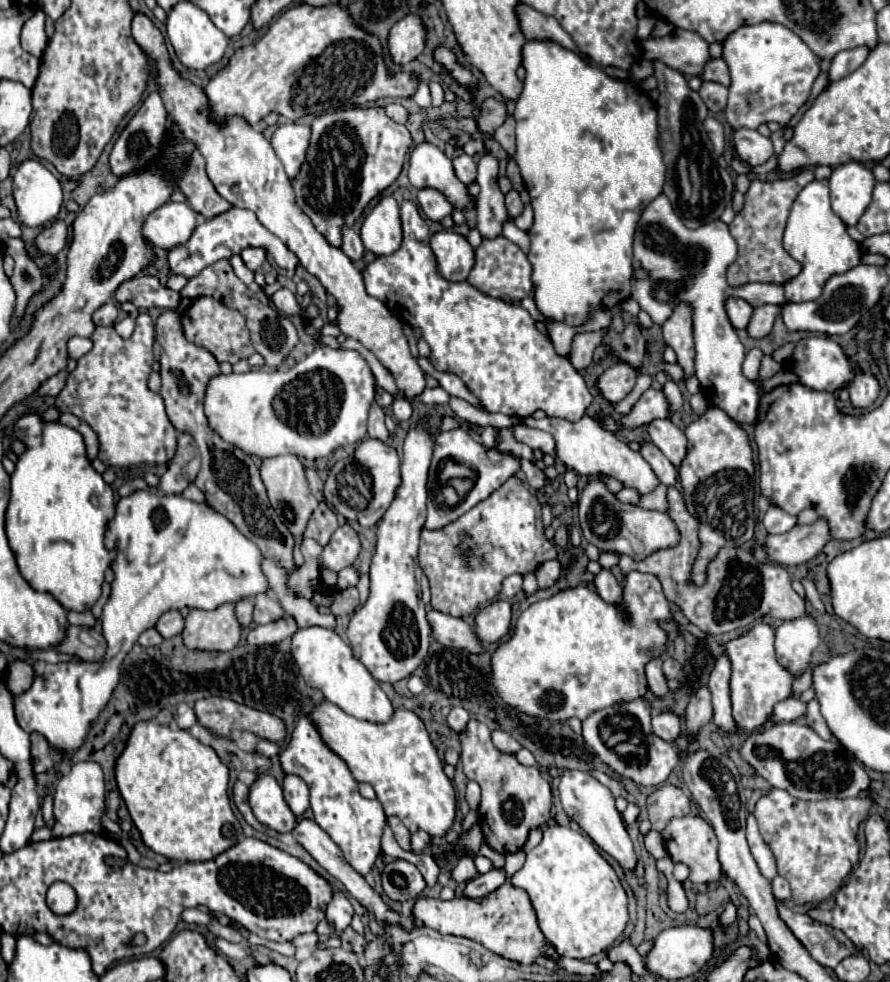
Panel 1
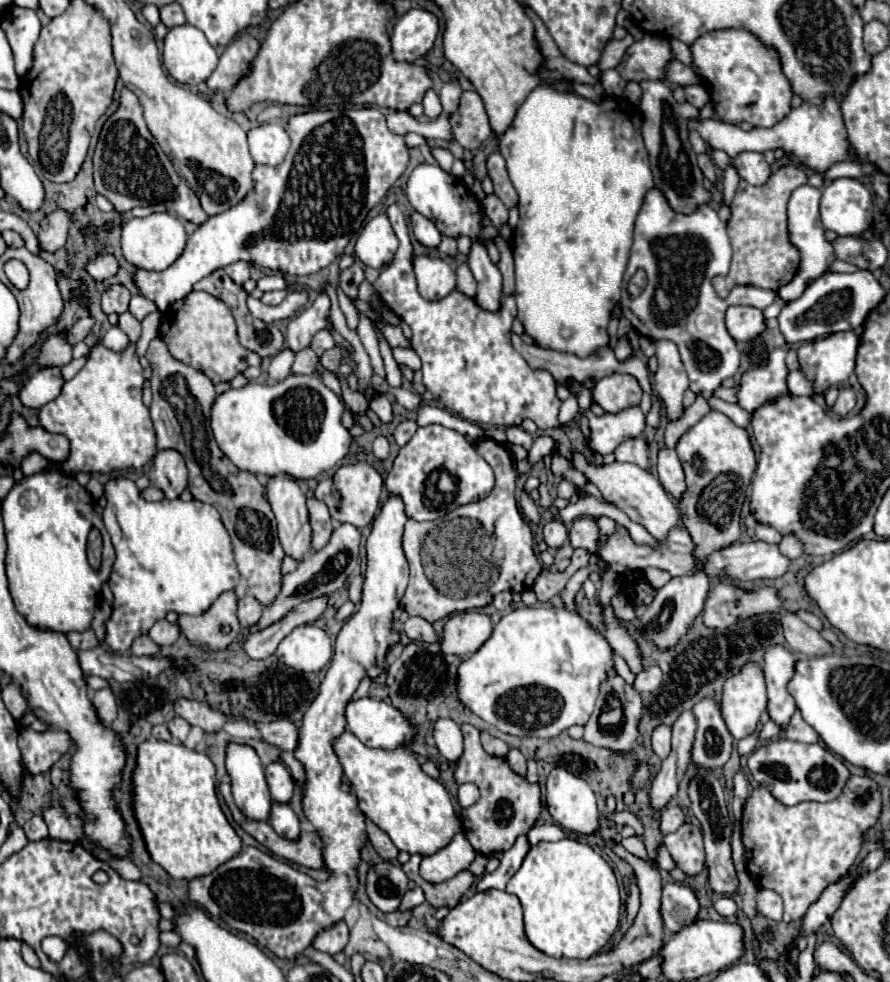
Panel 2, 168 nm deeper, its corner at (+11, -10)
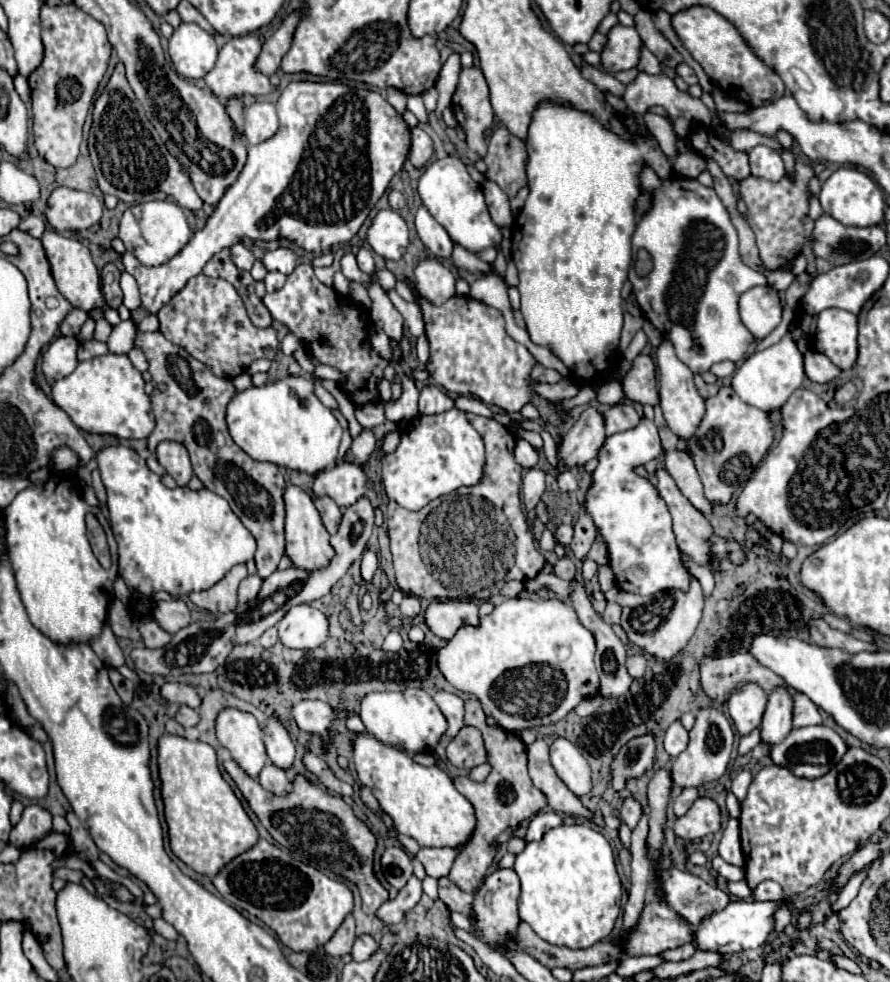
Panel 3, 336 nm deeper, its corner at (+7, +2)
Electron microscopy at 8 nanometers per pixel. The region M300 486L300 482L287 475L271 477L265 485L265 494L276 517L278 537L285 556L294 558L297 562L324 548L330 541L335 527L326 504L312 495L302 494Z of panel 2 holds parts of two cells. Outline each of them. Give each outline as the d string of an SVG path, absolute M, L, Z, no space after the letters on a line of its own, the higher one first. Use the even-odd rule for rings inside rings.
M287 475L271 477L265 485L265 494L276 517L278 537L285 556L294 558L297 562L315 552L312 547L312 527L307 509L308 494L302 494L300 486L300 482Z
M308 495L307 509L312 527L312 547L315 551L324 548L330 541L335 523L331 519L329 508L316 497Z

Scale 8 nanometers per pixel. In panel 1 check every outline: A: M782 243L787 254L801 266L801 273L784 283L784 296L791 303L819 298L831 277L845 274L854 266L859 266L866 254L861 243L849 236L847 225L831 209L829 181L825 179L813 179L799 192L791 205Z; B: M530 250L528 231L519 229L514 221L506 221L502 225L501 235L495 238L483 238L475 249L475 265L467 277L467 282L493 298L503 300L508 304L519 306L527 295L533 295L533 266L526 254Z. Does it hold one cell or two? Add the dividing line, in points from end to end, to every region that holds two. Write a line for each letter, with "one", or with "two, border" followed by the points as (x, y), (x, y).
A: one
B: two, border (501, 235), (510, 239), (525, 254)

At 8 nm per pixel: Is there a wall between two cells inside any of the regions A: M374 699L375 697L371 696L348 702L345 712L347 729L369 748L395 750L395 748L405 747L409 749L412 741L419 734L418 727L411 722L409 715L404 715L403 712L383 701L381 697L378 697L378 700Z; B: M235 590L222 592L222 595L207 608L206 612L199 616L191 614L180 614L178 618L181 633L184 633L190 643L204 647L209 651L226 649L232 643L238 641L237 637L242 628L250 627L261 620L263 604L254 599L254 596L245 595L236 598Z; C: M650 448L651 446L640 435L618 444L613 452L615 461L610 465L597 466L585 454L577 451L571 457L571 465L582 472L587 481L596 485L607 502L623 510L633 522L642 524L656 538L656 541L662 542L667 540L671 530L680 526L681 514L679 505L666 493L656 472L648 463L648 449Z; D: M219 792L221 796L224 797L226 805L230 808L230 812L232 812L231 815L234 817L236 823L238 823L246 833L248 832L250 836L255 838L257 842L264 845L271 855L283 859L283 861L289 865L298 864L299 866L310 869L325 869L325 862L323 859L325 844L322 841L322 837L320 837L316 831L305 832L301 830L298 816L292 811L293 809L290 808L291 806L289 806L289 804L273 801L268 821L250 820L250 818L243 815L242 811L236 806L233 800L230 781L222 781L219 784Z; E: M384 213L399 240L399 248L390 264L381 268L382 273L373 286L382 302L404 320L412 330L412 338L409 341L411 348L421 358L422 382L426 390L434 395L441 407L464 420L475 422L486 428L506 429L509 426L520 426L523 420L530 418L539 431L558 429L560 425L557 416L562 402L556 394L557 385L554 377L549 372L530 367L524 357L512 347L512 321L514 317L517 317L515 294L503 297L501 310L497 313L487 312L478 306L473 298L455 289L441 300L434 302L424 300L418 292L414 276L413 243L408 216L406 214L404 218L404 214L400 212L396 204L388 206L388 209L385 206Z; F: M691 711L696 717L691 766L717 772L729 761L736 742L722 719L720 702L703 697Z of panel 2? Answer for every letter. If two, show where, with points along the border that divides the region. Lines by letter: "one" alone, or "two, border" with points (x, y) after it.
A: one
B: two, border (238, 600), (236, 603), (236, 616), (238, 623), (242, 627)
C: two, border (615, 461), (634, 462), (640, 467), (650, 468)
D: two, border (268, 821), (280, 835), (286, 838), (296, 838), (301, 830)
E: one
F: one

